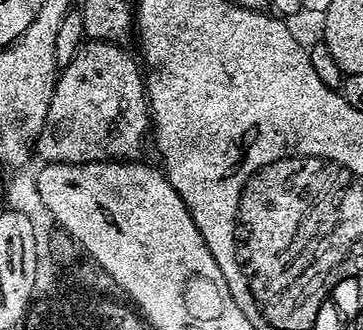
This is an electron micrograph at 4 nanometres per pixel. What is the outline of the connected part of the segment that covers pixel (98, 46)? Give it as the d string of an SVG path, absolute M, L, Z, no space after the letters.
M98 40L84 41L83 45L79 47L77 55L74 56L70 63L62 67L54 88L53 100L50 101L49 112L46 114L46 126L41 132L36 142L35 154L37 158L41 158L45 164L54 165L71 165L73 163L93 163L106 161L124 161L136 159L145 134L149 132L151 124L149 103L146 97L145 78L142 74L138 61L135 61L123 50L121 46L111 42L100 42Z

